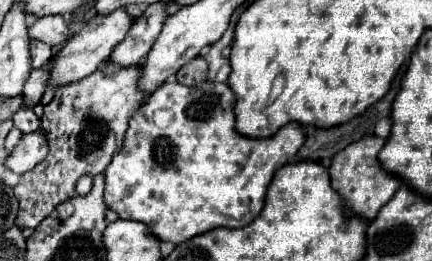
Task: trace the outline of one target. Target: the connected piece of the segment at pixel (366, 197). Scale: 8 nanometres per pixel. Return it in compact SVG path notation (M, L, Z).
M367 136L361 138L359 142L349 144L345 150L337 152L331 160L329 166L329 176L331 176L331 188L341 196L341 200L345 202L347 210L353 212L359 218L367 218L367 220L375 220L379 208L383 204L387 204L387 200L391 200L391 196L399 190L401 180L391 176L389 172L385 172L379 162L377 162L377 154L383 148L385 140L377 138L377 136Z

